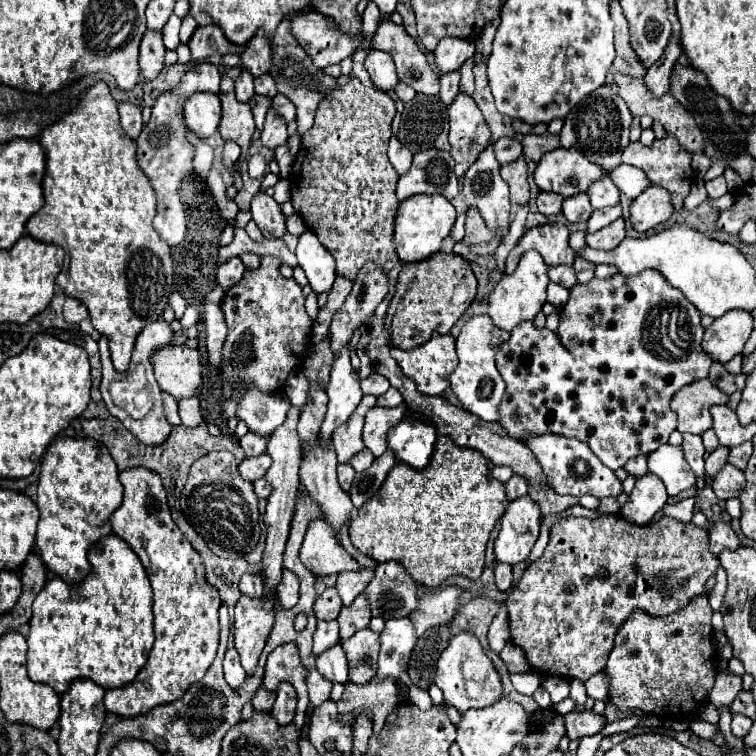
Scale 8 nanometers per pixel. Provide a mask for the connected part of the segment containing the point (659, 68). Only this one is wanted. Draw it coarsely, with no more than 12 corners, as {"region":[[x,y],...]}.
{"region":[[670,38],[660,60],[646,70],[644,80],[654,98],[668,92],[670,72],[680,44]]}

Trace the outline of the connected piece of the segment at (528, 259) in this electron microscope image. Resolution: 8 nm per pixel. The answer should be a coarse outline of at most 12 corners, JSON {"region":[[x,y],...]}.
{"region":[[522,254],[494,286],[488,316],[510,332],[546,302],[548,266]]}

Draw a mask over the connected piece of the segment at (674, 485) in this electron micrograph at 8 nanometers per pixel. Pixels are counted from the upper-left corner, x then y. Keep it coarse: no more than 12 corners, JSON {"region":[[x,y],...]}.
{"region":[[662,444],[648,470],[670,496],[696,486],[680,446]]}

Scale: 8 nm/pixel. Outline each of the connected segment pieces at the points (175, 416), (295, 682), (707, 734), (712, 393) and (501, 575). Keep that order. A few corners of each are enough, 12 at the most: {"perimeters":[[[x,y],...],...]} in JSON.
{"perimeters":[[[164,391],[164,413],[173,426],[181,425],[176,400]],[[282,644],[268,656],[262,686],[282,682],[297,694],[296,712],[310,702],[298,648]],[[704,720],[690,724],[690,730],[712,740],[718,732],[718,724]],[[708,378],[678,390],[670,408],[682,434],[712,428],[710,406],[726,402]],[[498,562],[496,586],[502,592],[512,588],[512,566]]]}

